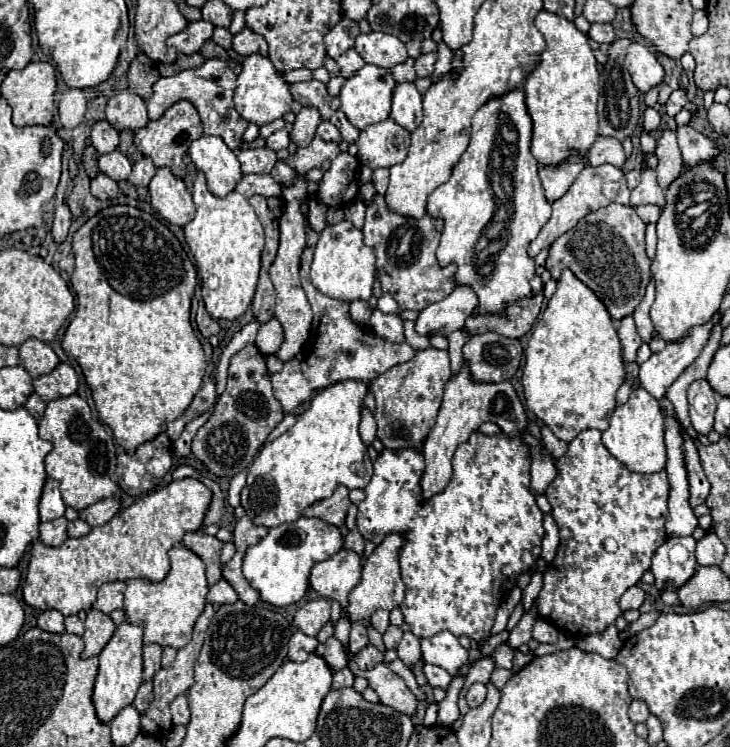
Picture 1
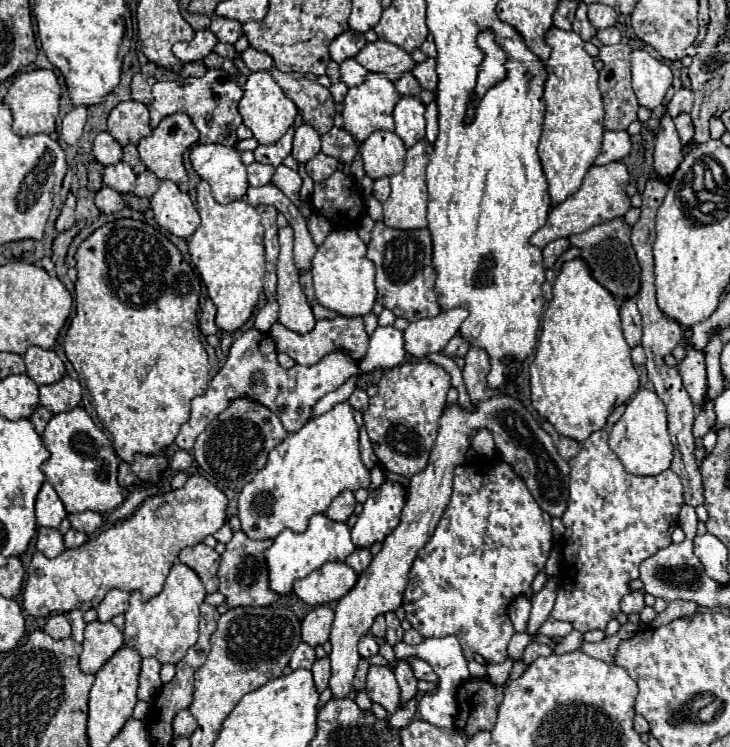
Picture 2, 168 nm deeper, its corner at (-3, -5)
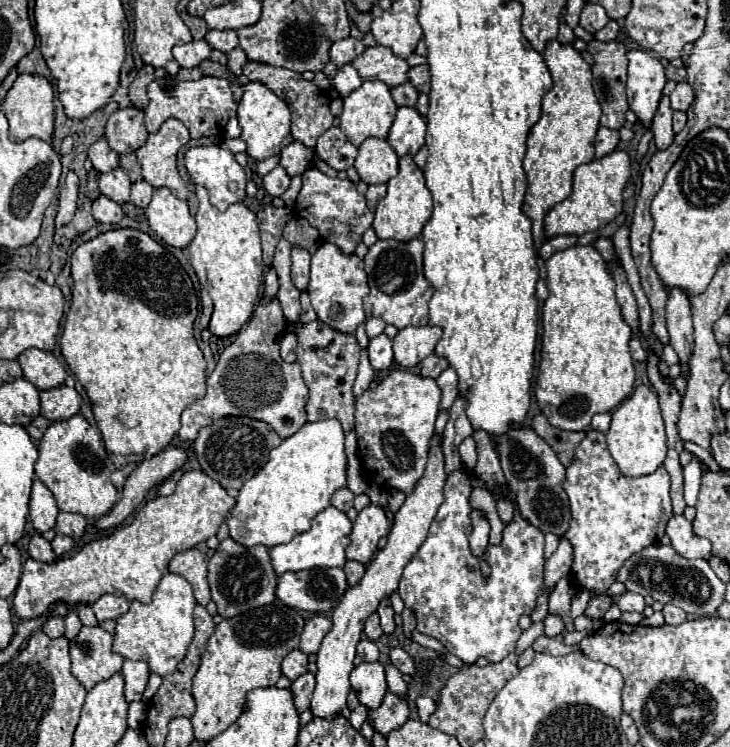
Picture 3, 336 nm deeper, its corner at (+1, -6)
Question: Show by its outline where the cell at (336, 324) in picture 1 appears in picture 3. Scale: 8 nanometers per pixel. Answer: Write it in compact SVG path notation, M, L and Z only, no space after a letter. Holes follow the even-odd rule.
M262 298L252 320L236 334L234 342L224 348L214 372L206 380L206 396L184 408L178 432L182 442L192 442L202 426L208 426L222 416L248 416L268 422L280 438L292 436L306 424L308 386L302 380L300 366L296 362L286 364L278 354L284 328L286 322L278 300L266 302Z

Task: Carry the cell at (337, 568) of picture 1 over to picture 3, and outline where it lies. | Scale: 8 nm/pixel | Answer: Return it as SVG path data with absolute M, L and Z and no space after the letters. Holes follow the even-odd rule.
M312 568L280 576L276 596L292 608L328 612L340 602L346 590L348 582L342 568Z

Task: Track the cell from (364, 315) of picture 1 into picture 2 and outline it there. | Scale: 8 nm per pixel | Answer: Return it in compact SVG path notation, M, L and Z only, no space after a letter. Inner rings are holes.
M334 317L334 319L320 319L316 321L316 327L304 335L294 333L290 329L286 329L282 323L274 323L270 329L270 335L276 341L276 351L278 353L288 353L296 363L300 365L314 365L318 363L322 357L334 353L334 351L344 351L346 355L350 355L354 361L362 359L366 355L368 349L368 335L364 331L364 323L362 317Z

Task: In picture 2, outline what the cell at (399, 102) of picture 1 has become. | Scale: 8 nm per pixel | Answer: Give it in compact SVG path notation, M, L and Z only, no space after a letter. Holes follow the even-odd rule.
M400 97L394 109L394 121L396 121L396 135L404 141L406 147L412 147L414 143L425 138L425 111L426 106L418 97Z

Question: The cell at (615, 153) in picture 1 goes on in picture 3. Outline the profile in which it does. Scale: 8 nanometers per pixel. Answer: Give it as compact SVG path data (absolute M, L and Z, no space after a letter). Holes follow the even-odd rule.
M600 128L596 134L596 158L600 160L600 158L608 156L610 152L614 152L618 148L618 142L620 142L618 130Z

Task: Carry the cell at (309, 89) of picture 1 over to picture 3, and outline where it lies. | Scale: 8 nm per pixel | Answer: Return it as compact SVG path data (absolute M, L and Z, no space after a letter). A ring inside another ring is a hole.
M248 60L244 64L244 76L248 80L258 80L262 84L266 84L278 98L282 98L290 112L292 112L292 138L302 142L304 146L308 148L314 148L316 146L316 140L322 132L326 132L332 122L334 122L334 116L330 114L330 100L328 96L318 90L318 86L314 82L308 82L302 78L302 74L298 72L292 72L288 68L276 68L276 66L270 66L270 64L264 64L264 62L254 62L254 60Z

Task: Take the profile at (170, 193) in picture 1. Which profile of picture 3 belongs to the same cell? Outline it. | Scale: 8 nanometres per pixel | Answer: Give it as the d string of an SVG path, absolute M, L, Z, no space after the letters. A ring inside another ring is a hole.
M158 188L152 202L146 208L150 228L174 248L184 248L196 234L194 216L188 210L188 202L176 198L170 188Z

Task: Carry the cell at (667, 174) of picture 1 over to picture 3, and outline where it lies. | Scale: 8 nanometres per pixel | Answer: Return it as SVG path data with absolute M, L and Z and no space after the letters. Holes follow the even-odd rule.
M662 96L658 112L652 120L652 132L654 132L654 142L658 150L664 150L672 144L674 140L674 132L672 132L672 110L670 110L670 102L668 96Z

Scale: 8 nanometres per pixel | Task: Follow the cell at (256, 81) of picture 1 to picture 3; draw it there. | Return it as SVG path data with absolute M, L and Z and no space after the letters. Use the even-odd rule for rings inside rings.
M248 82L246 86L242 86L244 96L238 104L238 122L242 128L242 140L248 146L248 156L252 156L254 160L264 160L272 154L278 152L278 148L282 146L282 140L288 136L290 132L290 110L284 104L284 100L280 100L266 84L260 82Z

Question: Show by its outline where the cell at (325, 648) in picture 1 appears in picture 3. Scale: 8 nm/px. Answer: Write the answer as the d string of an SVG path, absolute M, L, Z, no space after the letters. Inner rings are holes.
M306 672L304 676L296 678L292 682L292 692L294 692L294 704L298 708L298 712L304 712L306 708L310 708L310 700L312 700L312 692L316 688L316 676L312 672Z

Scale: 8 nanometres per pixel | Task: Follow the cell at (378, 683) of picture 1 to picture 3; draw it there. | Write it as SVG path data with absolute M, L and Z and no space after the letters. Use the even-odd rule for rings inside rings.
M364 662L356 666L350 674L350 684L358 692L360 704L370 710L376 710L388 692L384 666L380 662Z

